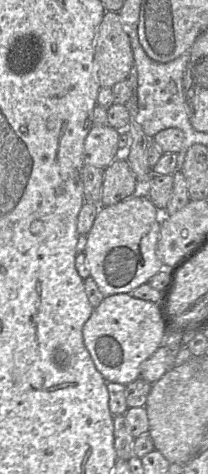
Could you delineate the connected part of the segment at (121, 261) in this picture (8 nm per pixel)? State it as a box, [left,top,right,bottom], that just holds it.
[86,191,164,294]

